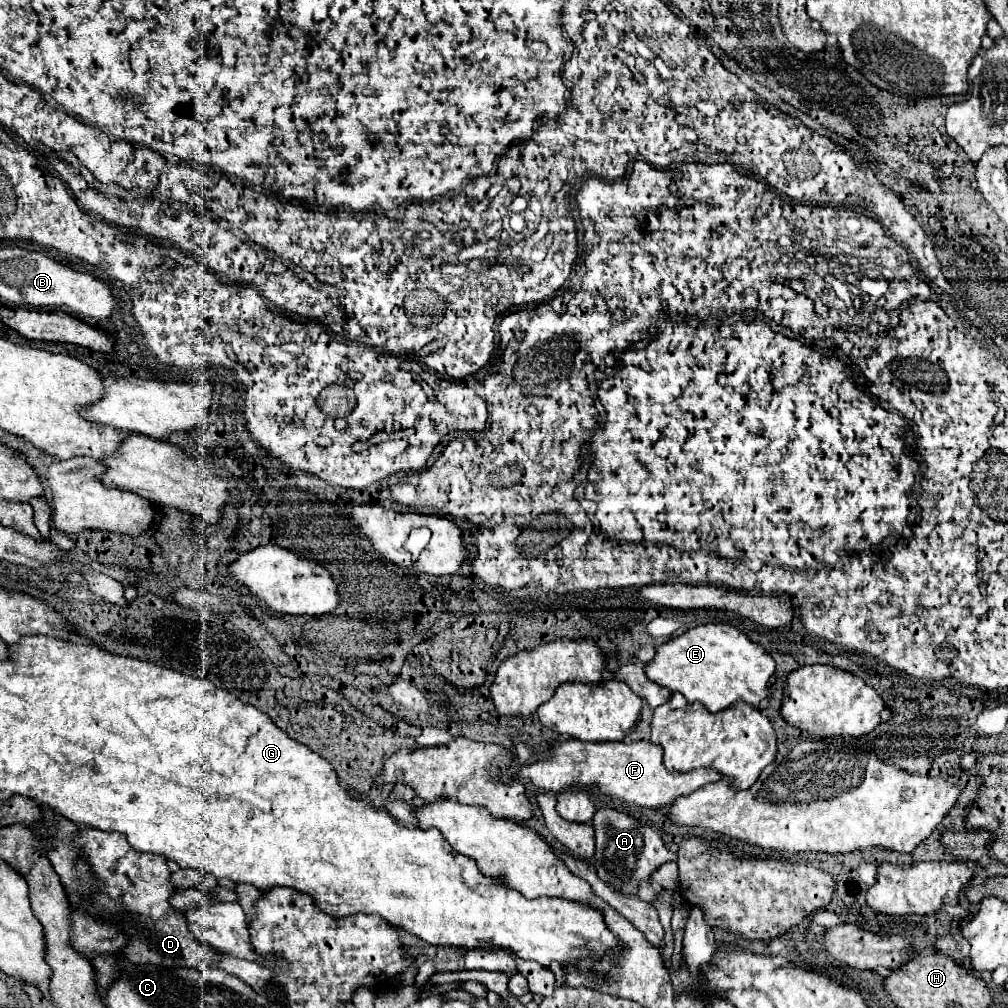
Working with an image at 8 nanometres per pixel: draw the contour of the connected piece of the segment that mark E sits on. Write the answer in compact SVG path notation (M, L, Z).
M706 623L668 639L656 647L656 655L646 663L646 677L660 687L682 693L686 701L700 701L716 713L736 701L758 705L768 695L768 679L774 673L774 659L768 657L742 631L722 623Z

